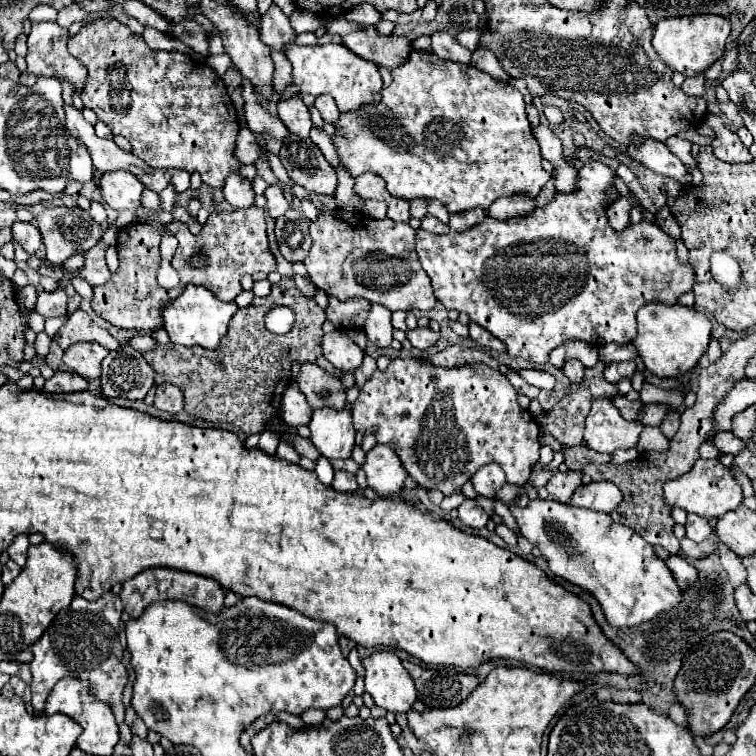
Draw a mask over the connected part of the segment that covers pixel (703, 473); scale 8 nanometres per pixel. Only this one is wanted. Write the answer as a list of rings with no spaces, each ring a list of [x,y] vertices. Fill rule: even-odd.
[[[698,459],[690,473],[672,479],[664,485],[664,495],[670,507],[682,507],[688,513],[696,513],[704,519],[718,519],[724,513],[736,509],[744,499],[740,483],[734,479],[730,469],[726,469],[718,459]]]

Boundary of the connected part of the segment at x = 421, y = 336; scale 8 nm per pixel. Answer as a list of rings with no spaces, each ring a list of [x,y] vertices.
[[[416,327],[412,331],[406,331],[406,337],[416,349],[428,349],[438,341],[438,333],[434,333],[428,327]]]

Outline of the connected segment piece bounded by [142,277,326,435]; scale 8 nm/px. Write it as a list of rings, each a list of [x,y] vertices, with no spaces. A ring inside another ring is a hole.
[[[282,277],[282,281],[278,285],[272,286],[272,293],[266,297],[255,297],[254,303],[250,307],[238,308],[229,323],[229,330],[226,337],[223,338],[218,349],[208,351],[202,347],[182,347],[182,345],[160,345],[156,343],[154,349],[144,351],[144,359],[150,363],[150,367],[154,369],[154,383],[162,385],[162,383],[172,383],[176,387],[180,387],[184,399],[186,399],[186,411],[198,419],[204,421],[226,421],[226,423],[234,423],[236,427],[240,427],[240,431],[244,431],[246,435],[254,435],[260,433],[264,429],[268,429],[268,425],[276,419],[280,419],[280,407],[282,407],[282,395],[286,391],[286,387],[290,385],[290,373],[292,373],[292,365],[294,363],[316,363],[316,359],[322,355],[322,323],[324,323],[324,311],[318,307],[316,301],[310,301],[306,297],[300,295],[300,291],[294,285],[292,277]],[[278,305],[286,305],[294,311],[296,319],[294,319],[294,327],[286,333],[286,335],[274,335],[268,333],[266,325],[264,325],[264,315],[278,307]]]

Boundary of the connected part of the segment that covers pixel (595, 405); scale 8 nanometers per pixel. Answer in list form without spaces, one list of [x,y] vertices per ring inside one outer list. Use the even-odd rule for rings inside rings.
[[[594,399],[586,417],[584,441],[598,453],[614,453],[616,449],[636,447],[642,429],[644,425],[638,421],[622,419],[612,399]]]

